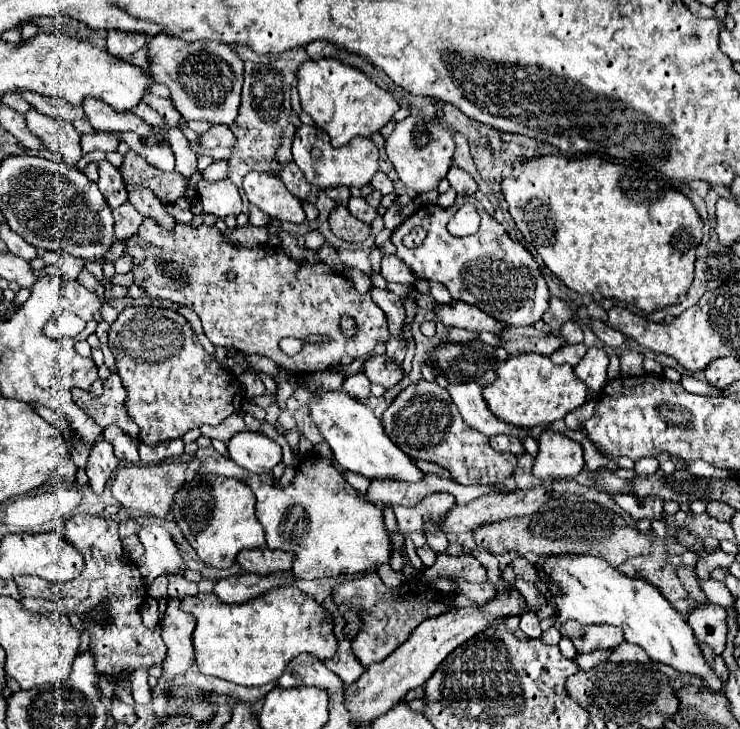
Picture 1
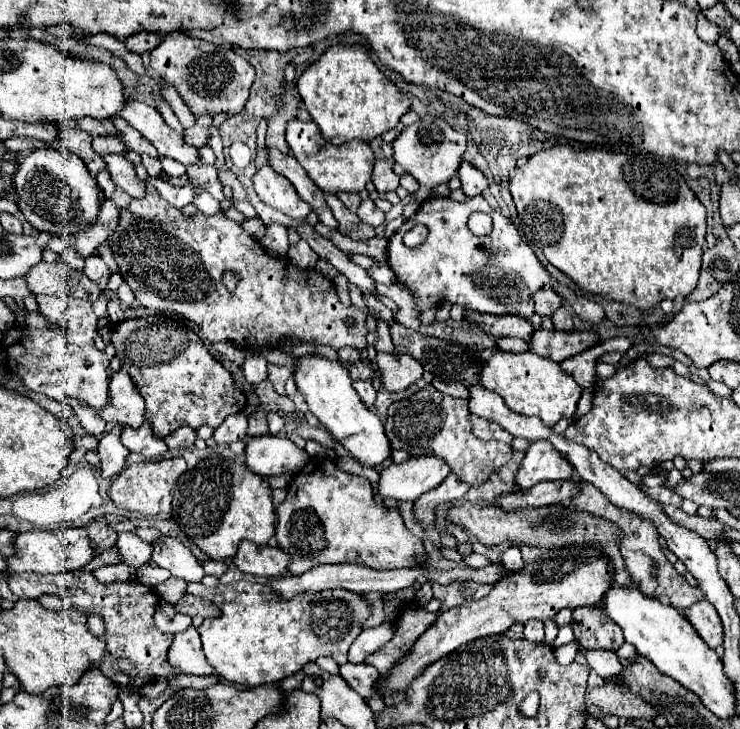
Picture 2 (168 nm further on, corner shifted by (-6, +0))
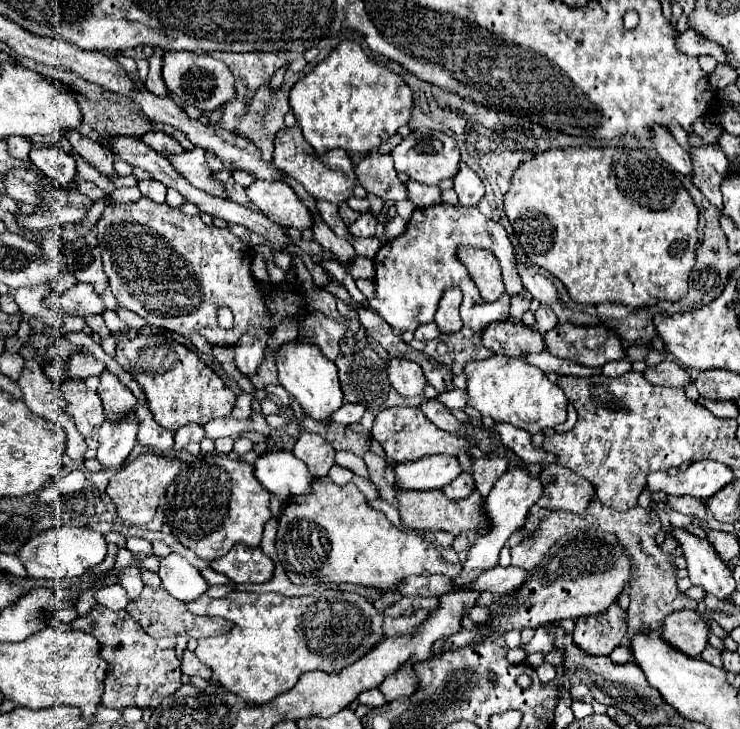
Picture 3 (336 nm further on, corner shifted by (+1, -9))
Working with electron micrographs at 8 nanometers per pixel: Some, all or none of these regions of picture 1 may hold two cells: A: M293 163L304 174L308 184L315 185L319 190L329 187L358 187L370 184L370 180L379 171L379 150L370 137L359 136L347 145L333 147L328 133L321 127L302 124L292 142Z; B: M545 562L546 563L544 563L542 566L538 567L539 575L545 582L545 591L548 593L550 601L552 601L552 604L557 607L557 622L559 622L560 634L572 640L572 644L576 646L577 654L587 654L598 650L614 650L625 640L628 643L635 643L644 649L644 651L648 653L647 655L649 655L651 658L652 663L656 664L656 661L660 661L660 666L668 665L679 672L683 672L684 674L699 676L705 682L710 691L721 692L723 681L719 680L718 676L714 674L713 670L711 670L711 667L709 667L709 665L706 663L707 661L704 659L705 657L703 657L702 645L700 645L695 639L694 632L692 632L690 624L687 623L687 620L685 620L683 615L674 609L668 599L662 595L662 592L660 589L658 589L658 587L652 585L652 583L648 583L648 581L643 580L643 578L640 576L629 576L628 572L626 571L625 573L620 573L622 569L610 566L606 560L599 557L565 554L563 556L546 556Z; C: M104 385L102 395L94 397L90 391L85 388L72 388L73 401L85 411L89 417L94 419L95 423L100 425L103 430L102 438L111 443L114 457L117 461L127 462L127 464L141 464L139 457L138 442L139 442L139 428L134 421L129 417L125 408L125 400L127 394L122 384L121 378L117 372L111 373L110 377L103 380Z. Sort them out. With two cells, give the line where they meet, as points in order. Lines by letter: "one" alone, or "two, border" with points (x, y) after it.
A: one
B: two, border (559, 624), (571, 619), (577, 620), (583, 625), (607, 623), (618, 626), (625, 639)
C: two, border (104, 429), (115, 424), (129, 436), (138, 438)

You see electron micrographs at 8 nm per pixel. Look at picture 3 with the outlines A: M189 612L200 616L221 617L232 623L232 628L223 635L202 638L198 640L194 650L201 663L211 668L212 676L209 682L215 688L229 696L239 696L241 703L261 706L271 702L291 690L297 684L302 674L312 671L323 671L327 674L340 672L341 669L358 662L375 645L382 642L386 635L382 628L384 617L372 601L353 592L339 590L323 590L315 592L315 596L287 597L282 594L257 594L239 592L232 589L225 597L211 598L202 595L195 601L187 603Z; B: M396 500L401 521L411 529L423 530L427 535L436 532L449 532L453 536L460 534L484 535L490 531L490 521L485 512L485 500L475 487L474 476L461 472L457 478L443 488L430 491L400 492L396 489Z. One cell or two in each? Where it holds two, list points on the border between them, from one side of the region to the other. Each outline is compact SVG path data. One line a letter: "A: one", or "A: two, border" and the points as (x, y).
A: one
B: two, border (440, 488), (451, 499), (465, 497), (475, 488)

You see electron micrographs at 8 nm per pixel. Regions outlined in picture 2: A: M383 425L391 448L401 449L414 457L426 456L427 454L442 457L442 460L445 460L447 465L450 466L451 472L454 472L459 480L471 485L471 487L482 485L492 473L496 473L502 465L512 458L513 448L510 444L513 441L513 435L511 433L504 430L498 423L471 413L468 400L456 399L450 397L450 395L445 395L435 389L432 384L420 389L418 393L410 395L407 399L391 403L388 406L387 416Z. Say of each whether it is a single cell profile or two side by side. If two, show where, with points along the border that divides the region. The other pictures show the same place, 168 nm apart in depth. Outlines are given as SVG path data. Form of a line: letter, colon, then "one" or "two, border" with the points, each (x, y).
A: two, border (470, 411), (468, 419), (472, 432), (476, 436), (486, 440), (500, 440), (509, 444)

